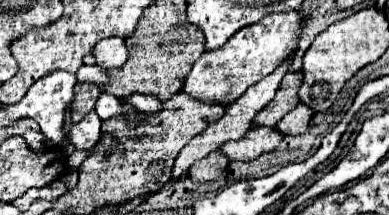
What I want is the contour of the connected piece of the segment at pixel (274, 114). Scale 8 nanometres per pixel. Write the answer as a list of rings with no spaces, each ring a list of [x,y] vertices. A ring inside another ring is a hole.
[[[287,72],[275,98],[255,116],[253,124],[255,126],[277,126],[277,122],[299,104],[297,90],[301,84],[303,84],[301,72]]]

